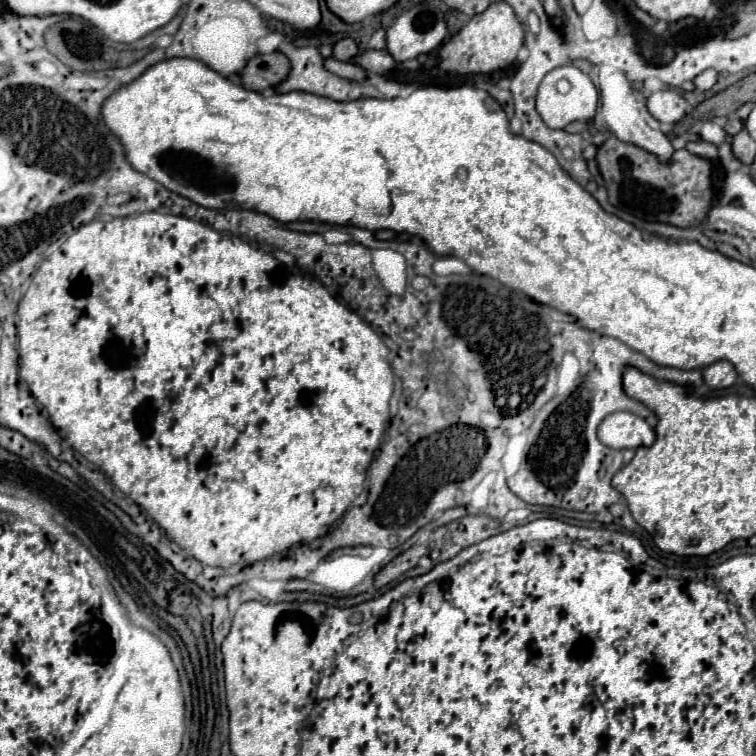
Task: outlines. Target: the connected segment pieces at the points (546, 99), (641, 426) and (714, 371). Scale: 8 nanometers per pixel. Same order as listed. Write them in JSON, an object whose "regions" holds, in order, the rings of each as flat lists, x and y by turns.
{"regions":[[[565,64,551,70,543,78,537,92,537,112,549,128,565,128,569,122,575,122,575,120,581,120,581,122,591,120,597,110,597,100,599,100,599,92,591,82,591,78,585,72,581,72,577,66]],[[613,412,609,414,599,430,599,440,613,450,651,446,655,442,655,430,633,412]],[[721,360,721,362,715,362,711,366,707,366,703,370,703,380,709,388,713,390,721,390,721,388,729,388,737,378,737,372,733,368,731,362,727,360]]]}

